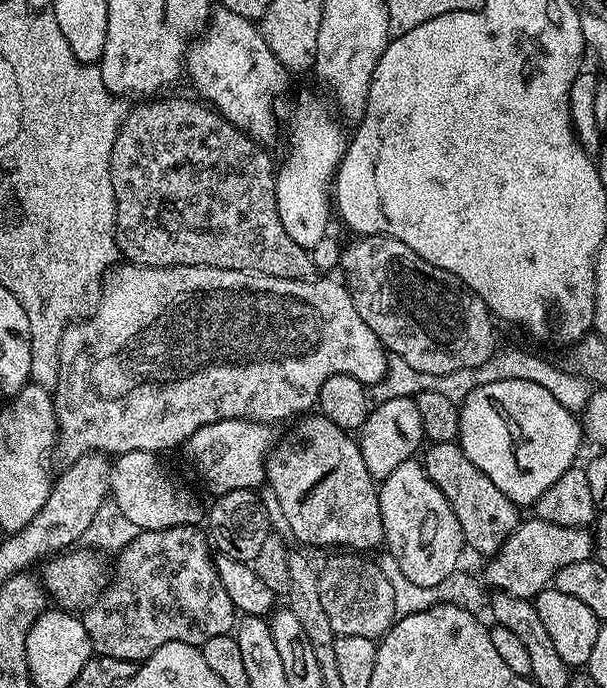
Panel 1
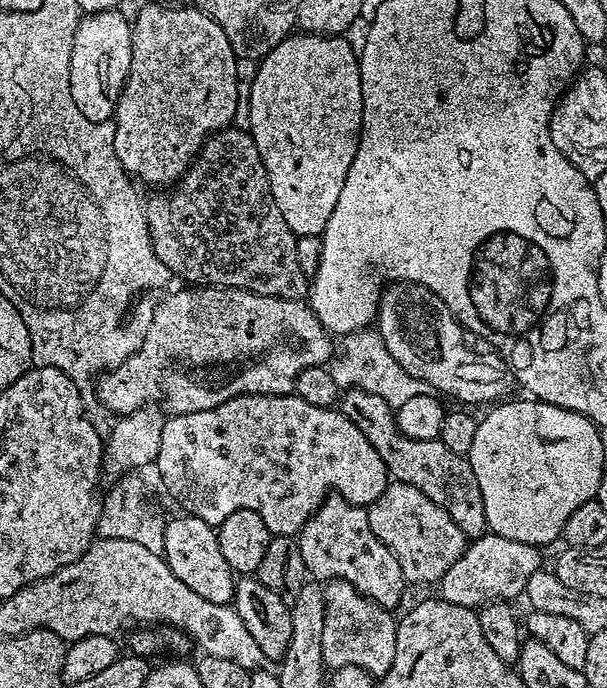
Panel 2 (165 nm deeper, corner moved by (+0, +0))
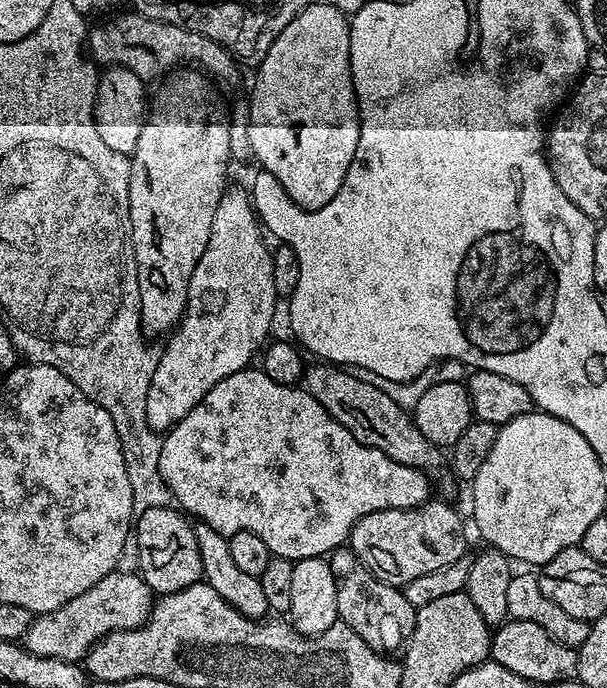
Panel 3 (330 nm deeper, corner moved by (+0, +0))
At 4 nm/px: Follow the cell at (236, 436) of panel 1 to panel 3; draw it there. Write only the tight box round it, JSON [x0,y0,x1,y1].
[158,366,430,562]

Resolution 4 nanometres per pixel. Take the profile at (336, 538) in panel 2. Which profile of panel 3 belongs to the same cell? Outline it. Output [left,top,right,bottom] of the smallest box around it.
[330,546,416,654]

